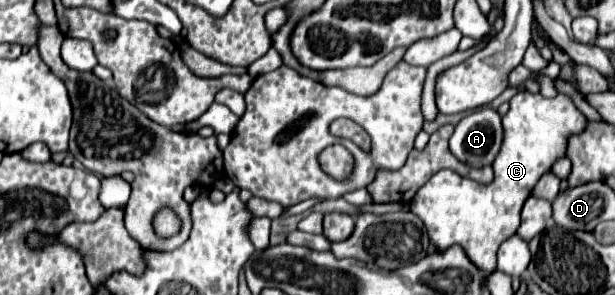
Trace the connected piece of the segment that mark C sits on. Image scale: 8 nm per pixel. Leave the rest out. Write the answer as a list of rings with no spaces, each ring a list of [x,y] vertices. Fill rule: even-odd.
[[[528,90],[516,92],[516,96],[510,100],[510,110],[504,116],[504,142],[500,148],[500,154],[494,160],[494,180],[492,184],[484,186],[470,178],[462,178],[456,172],[440,170],[430,178],[426,186],[422,186],[416,196],[410,202],[410,212],[422,218],[426,224],[426,230],[430,234],[430,242],[438,246],[438,250],[446,250],[454,244],[460,244],[466,248],[466,254],[470,254],[470,260],[478,264],[484,272],[496,270],[496,252],[504,240],[516,234],[520,226],[520,212],[528,196],[532,194],[532,188],[536,182],[552,170],[554,162],[566,156],[566,142],[570,136],[576,136],[584,132],[588,126],[588,118],[576,108],[574,100],[562,92],[558,92],[554,98],[544,98],[542,94],[532,94]]]

